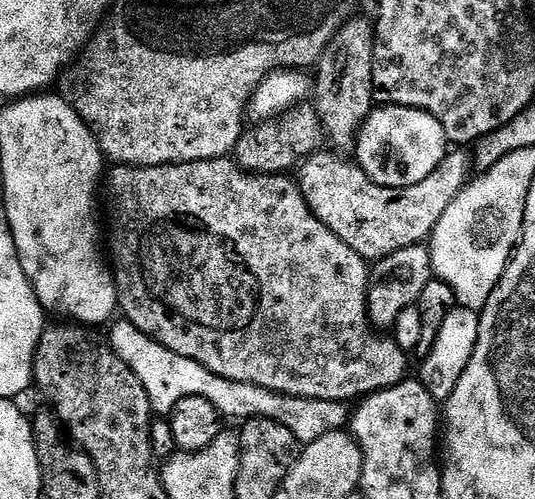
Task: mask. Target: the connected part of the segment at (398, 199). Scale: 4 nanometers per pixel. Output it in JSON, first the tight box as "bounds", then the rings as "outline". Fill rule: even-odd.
{"bounds":[304,163,459,263],"outline":[[[339,163],[328,167],[325,180],[317,175],[310,177],[311,189],[304,190],[304,202],[332,235],[367,262],[374,263],[385,257],[392,258],[429,239],[439,215],[447,209],[459,187],[456,175],[449,174],[449,167],[444,163],[425,181],[394,193],[392,188],[377,185],[363,170],[356,168],[353,175],[349,166]]]}

